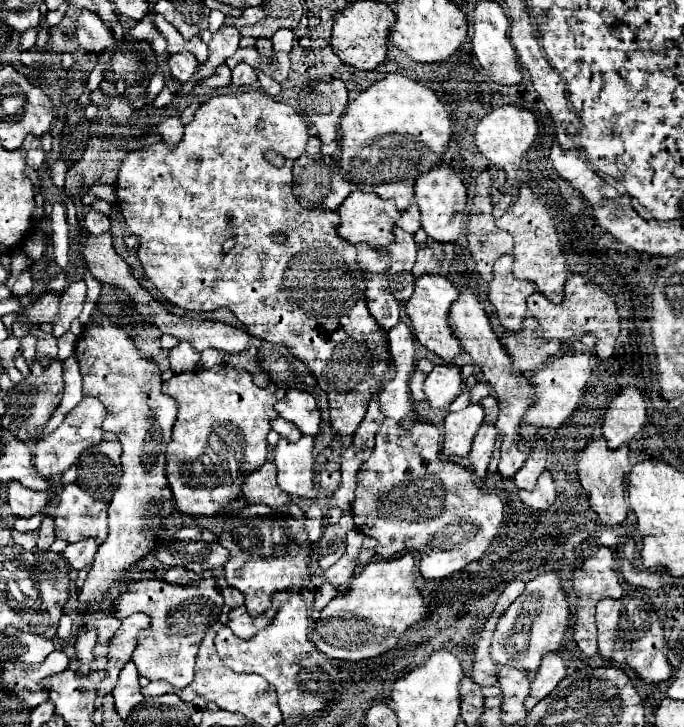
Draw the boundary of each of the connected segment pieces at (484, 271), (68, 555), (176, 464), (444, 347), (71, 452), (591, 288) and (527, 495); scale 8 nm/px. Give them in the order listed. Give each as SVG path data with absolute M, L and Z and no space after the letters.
M476 196L472 200L472 212L466 224L466 240L470 254L476 260L476 270L486 282L490 282L496 258L502 254L512 254L514 246L512 236L496 228L490 198Z
M92 538L88 540L80 540L74 544L68 544L62 550L62 556L66 558L66 562L70 564L72 570L82 570L86 566L90 566L90 562L94 560L94 554L98 552L96 542L92 542Z
M218 364L212 368L198 368L194 372L174 374L162 384L162 392L172 396L178 402L178 418L172 428L172 438L166 448L166 478L174 496L174 502L180 512L190 516L214 516L230 500L238 498L240 482L248 470L256 470L266 462L268 442L266 434L270 432L270 422L276 418L274 404L285 396L285 391L275 384L258 388L252 382L252 374L246 370L232 368L228 364Z
M418 276L414 282L412 298L406 302L406 316L410 320L410 328L416 340L440 356L444 362L452 362L458 356L458 342L454 334L448 330L448 306L458 298L456 286L446 276Z
M82 398L82 402L68 412L64 422L54 432L42 436L36 442L34 462L36 462L38 474L46 478L54 478L66 472L72 464L76 464L82 450L86 450L88 446L96 446L102 440L102 420L104 418L106 418L106 410L98 398Z
M574 274L566 280L564 284L564 300L560 304L552 304L548 298L544 298L544 294L534 292L528 300L528 316L536 318L540 324L540 336L546 340L566 340L572 336L584 336L584 334L592 334L596 336L596 358L606 360L612 356L614 352L614 342L618 338L618 310L616 310L616 302L610 294L606 294L600 286L592 284L586 276L582 274Z
M544 472L538 478L534 490L520 490L519 497L525 505L533 510L544 511L550 508L556 500L556 489L550 472Z

